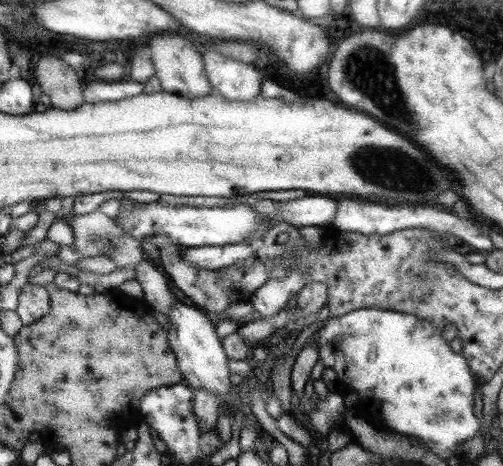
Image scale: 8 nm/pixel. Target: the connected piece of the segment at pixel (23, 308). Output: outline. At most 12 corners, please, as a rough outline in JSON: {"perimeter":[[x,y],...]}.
{"perimeter":[[31,278],[19,291],[16,312],[26,327],[50,310],[47,289]]}

